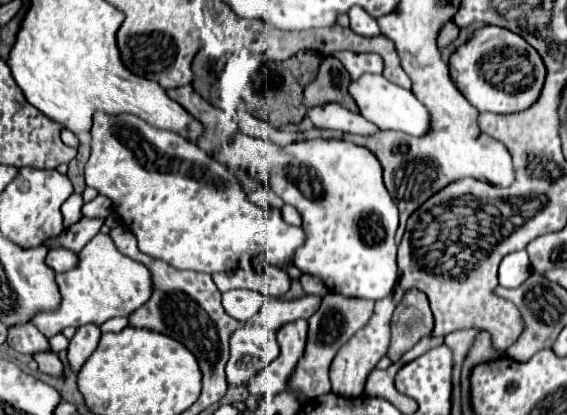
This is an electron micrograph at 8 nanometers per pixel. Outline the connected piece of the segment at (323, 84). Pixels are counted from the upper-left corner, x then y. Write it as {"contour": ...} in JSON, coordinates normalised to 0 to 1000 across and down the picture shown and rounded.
{"contour":[[[571,137],[564,152],[561,186],[536,214],[536,248],[543,258],[561,258],[575,248],[596,248],[614,267],[631,272],[628,243],[614,224],[617,181],[593,137]]]}

